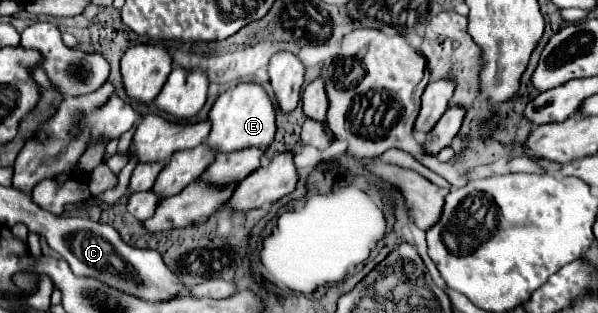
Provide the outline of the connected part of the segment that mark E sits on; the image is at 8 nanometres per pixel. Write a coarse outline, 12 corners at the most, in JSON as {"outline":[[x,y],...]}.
{"outline":[[256,83],[222,93],[208,113],[216,153],[274,141],[274,105]]}

